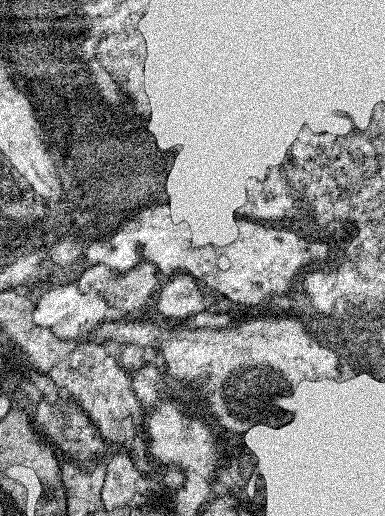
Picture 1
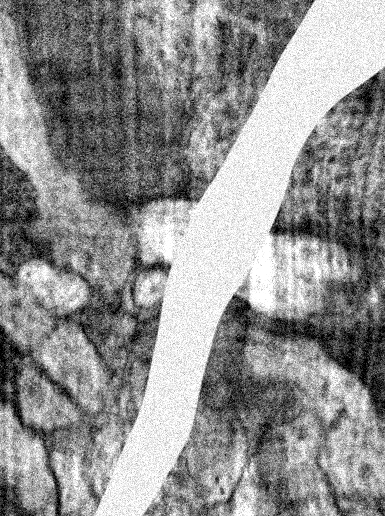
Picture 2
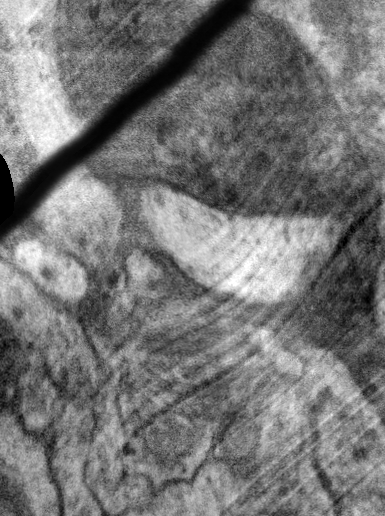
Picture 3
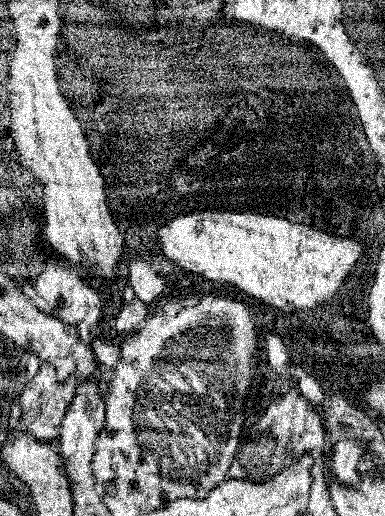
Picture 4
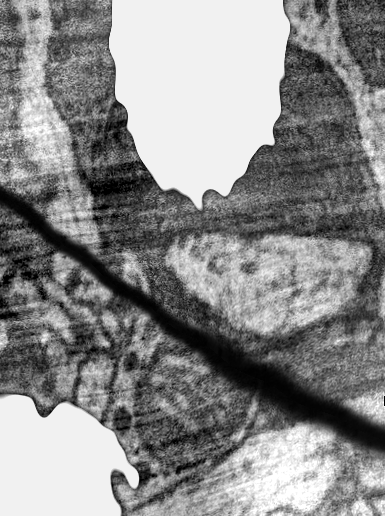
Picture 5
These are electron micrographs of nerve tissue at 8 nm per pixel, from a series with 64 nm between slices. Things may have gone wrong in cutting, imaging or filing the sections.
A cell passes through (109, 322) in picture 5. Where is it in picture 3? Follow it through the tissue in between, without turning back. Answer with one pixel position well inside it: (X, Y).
(103, 348)

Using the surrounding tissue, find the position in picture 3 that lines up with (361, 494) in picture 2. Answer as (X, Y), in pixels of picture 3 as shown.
(357, 477)

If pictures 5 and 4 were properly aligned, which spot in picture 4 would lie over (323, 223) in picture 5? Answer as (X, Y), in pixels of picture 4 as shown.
(331, 217)

